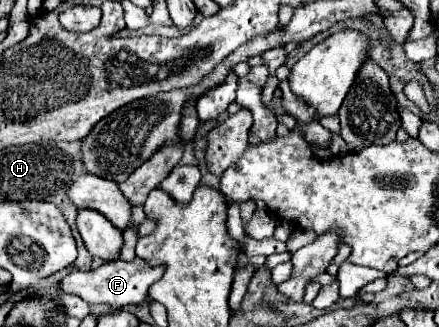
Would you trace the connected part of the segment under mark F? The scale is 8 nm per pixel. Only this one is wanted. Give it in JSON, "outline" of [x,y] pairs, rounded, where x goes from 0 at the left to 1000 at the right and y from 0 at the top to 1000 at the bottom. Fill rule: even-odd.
{"outline":[[[305,789],[296,801],[282,795],[260,795],[260,801],[241,801],[219,826],[200,826],[200,832],[159,832],[146,856],[141,856],[141,881],[146,893],[159,899],[178,899],[187,917],[196,917],[200,930],[241,930],[260,948],[273,948],[282,936],[296,930],[323,930],[337,924],[337,887],[342,875],[369,850],[374,838],[374,813],[342,813],[337,801],[323,801],[323,789]]]}

